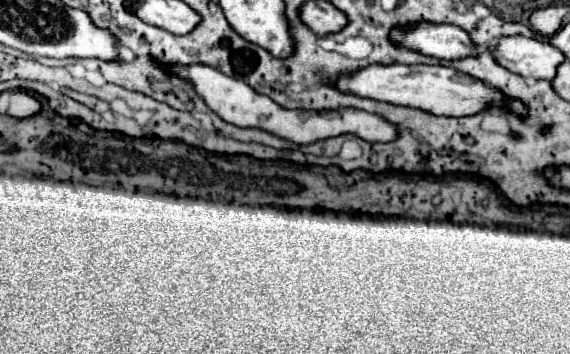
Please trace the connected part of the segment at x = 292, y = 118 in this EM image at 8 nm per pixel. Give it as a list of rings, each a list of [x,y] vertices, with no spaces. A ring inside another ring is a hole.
[[[157,62],[157,66],[171,76],[189,80],[193,84],[197,96],[201,96],[203,102],[225,122],[243,126],[243,128],[261,128],[261,130],[267,130],[271,134],[285,138],[285,140],[291,140],[295,144],[311,144],[315,140],[339,136],[345,132],[357,134],[369,142],[391,142],[391,140],[399,138],[399,128],[387,120],[383,120],[383,116],[379,116],[379,114],[371,114],[371,112],[357,110],[357,108],[341,108],[341,110],[325,110],[325,112],[285,110],[279,104],[275,104],[271,98],[257,94],[243,80],[225,76],[217,68],[211,68],[205,64],[163,64],[163,62]]]

